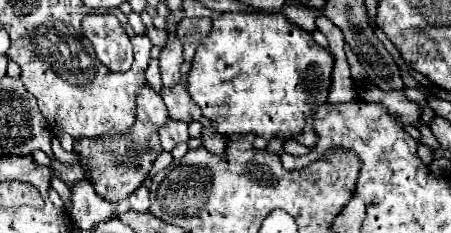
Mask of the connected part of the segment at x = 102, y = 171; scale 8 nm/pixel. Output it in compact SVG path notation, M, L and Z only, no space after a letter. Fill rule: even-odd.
M142 87L136 99L136 123L128 133L108 133L100 139L82 139L74 143L74 151L82 157L82 167L88 171L90 183L96 193L108 201L122 201L140 183L148 181L148 171L154 159L164 151L160 145L158 129L168 121L168 109L162 95L150 87Z

